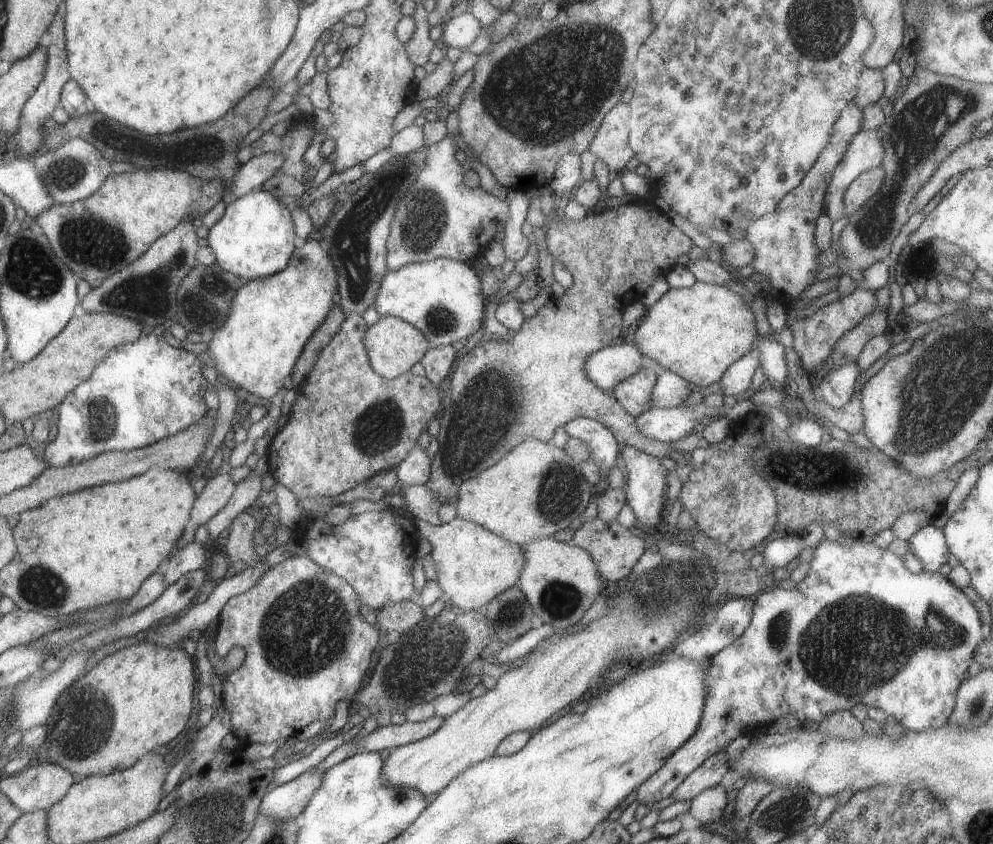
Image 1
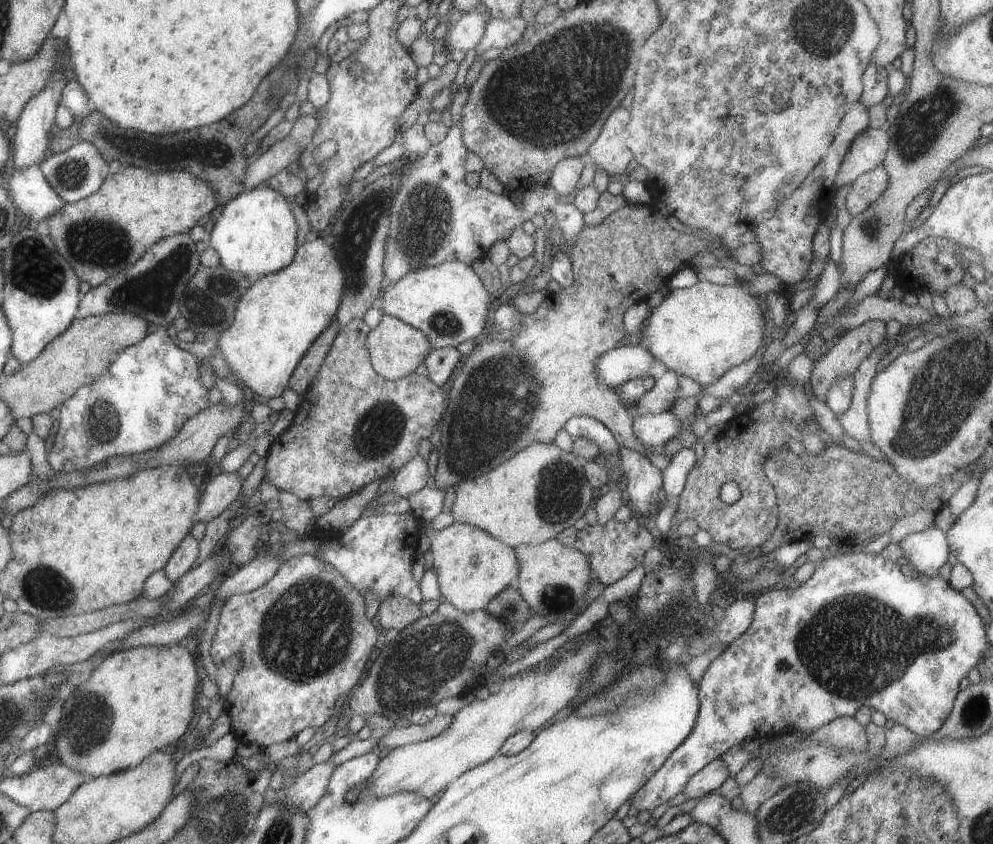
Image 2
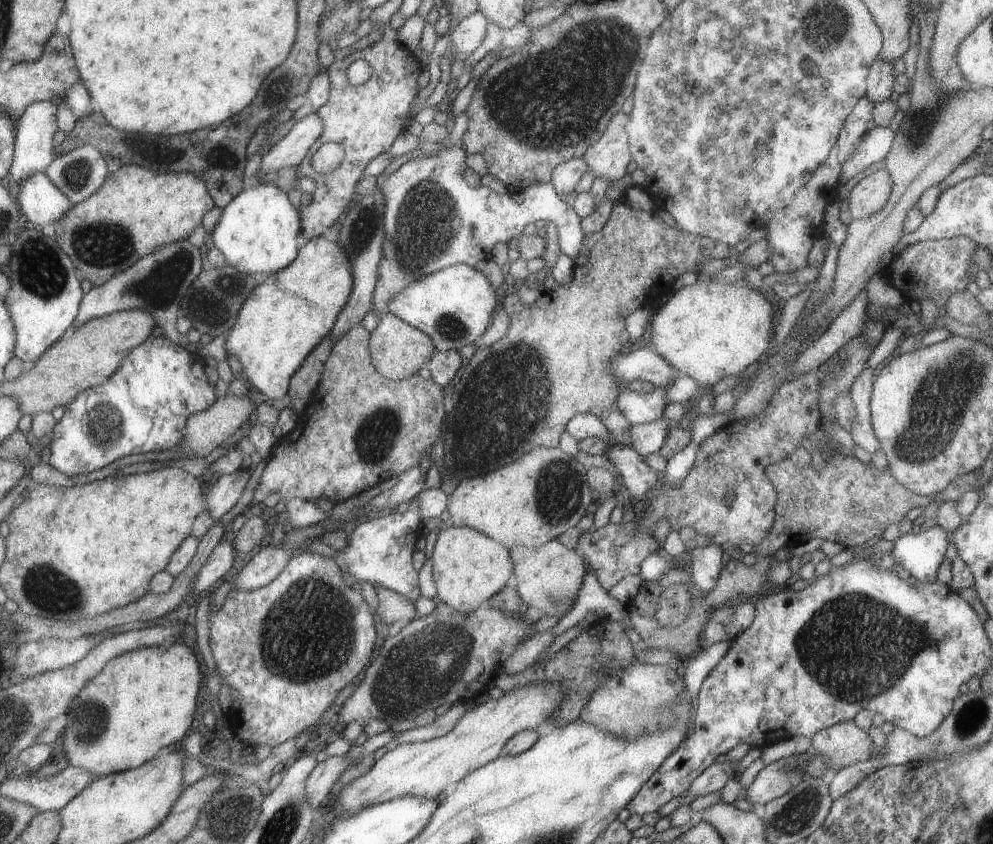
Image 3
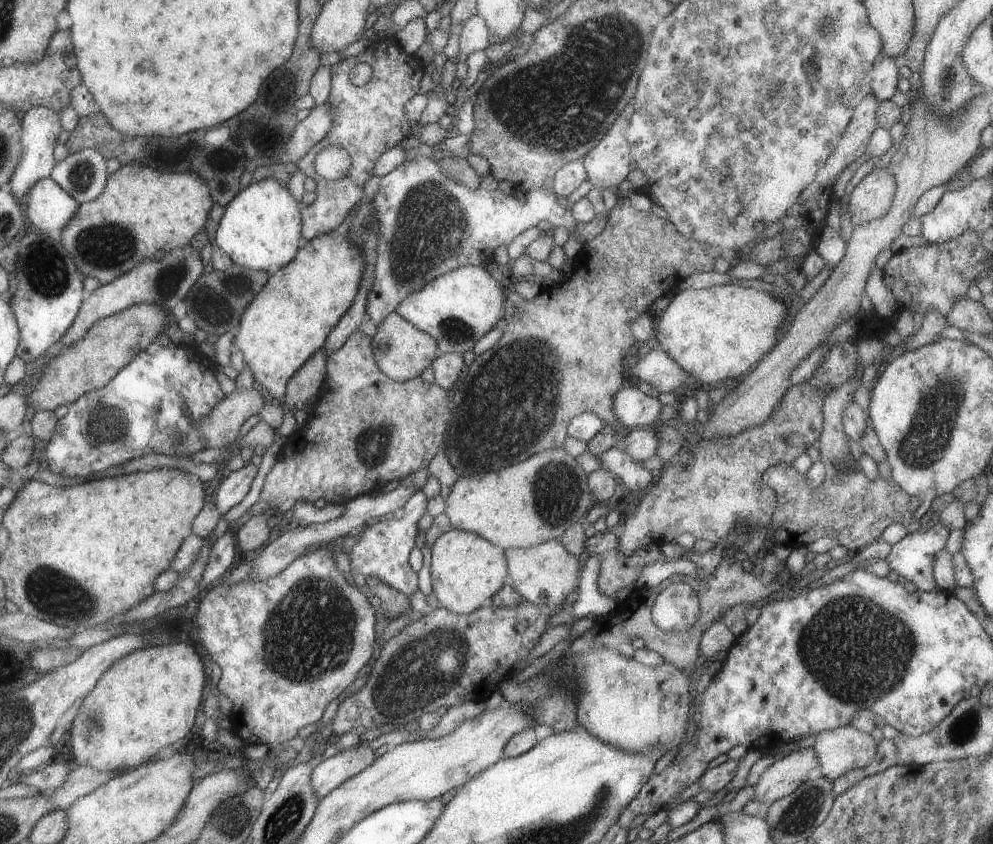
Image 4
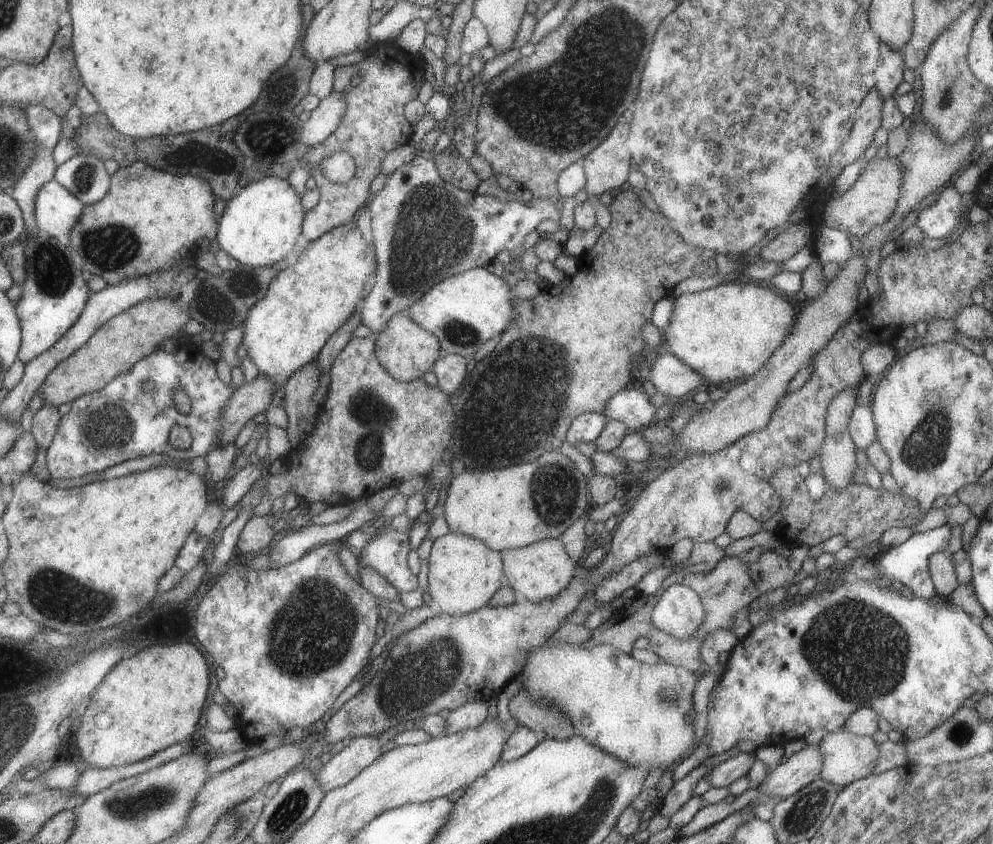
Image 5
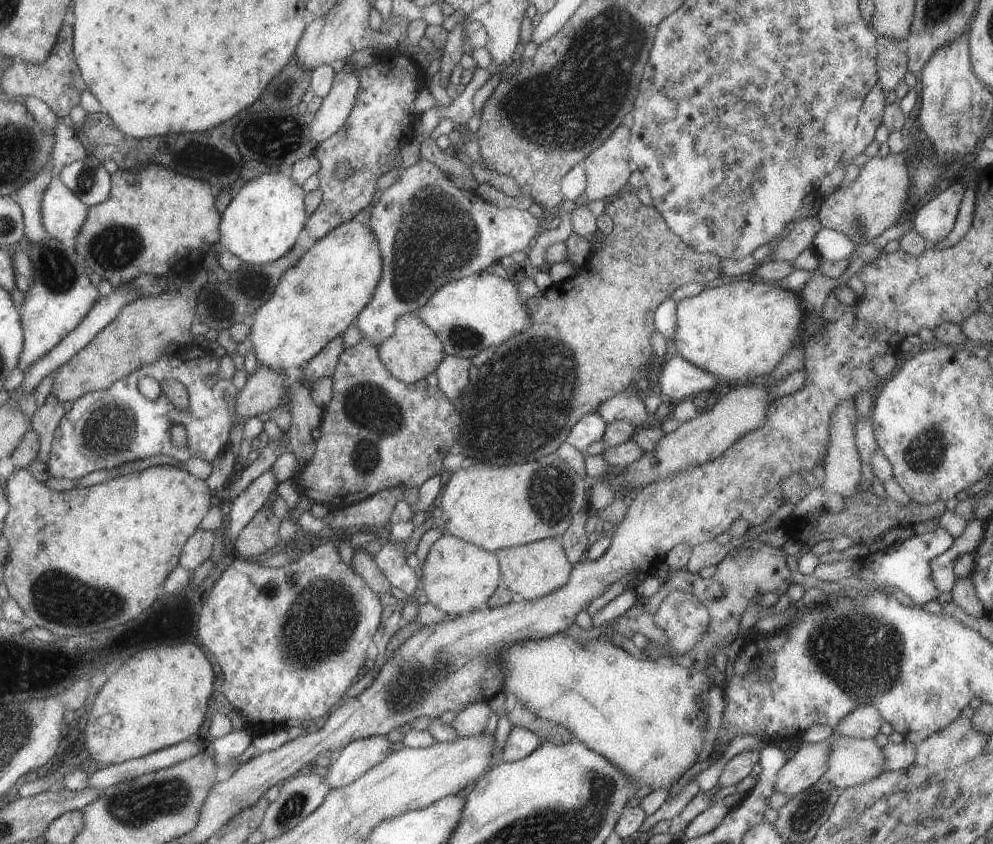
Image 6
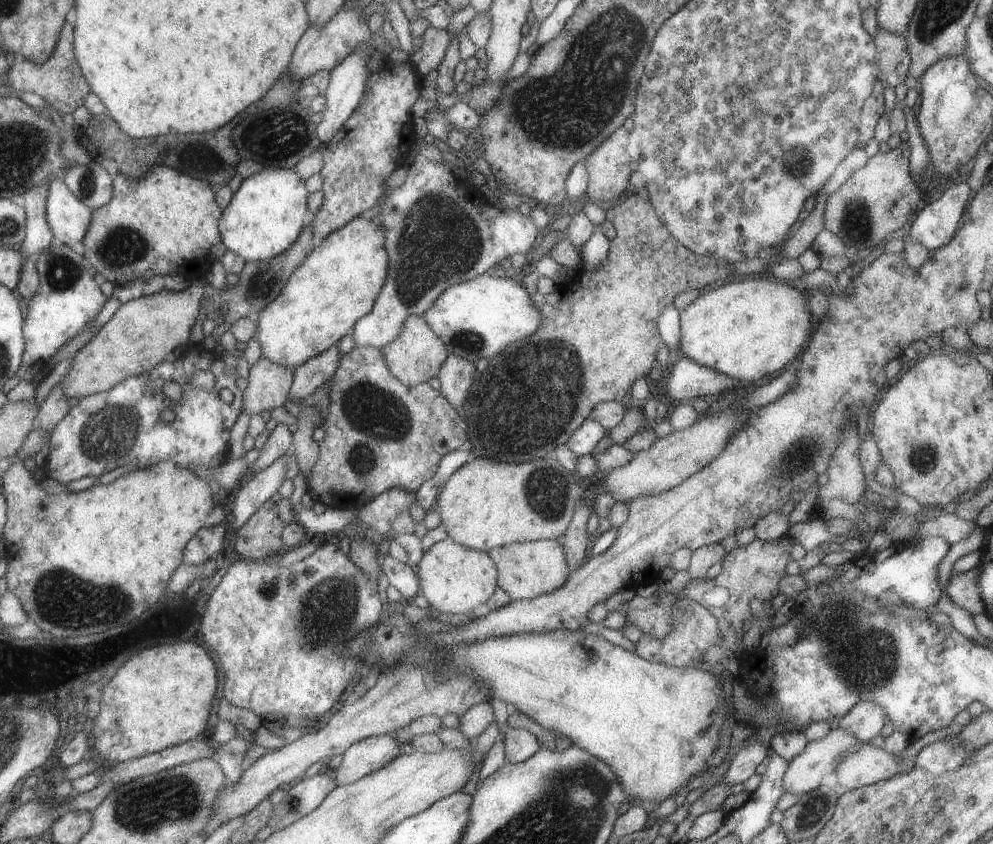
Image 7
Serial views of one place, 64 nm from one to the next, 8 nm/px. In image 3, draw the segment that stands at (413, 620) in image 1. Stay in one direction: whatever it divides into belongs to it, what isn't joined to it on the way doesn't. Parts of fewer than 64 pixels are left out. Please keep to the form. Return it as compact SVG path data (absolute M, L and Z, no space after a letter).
M373 586L373 589L378 600L375 611L385 624L393 625L398 621L410 621L416 617L415 606L406 596L381 586Z

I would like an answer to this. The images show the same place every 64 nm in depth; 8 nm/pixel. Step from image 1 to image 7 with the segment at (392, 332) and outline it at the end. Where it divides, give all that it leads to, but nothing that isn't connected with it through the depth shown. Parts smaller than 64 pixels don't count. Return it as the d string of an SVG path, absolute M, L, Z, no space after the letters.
M413 315L407 316L403 320L397 338L382 346L380 350L389 372L407 386L417 386L417 384L427 383L430 378L435 378L448 355L445 344L429 328L425 320L420 316Z

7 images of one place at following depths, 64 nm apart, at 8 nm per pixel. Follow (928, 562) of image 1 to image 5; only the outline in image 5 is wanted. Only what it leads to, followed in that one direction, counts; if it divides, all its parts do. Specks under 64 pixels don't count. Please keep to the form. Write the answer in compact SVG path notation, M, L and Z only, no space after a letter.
M945 523L939 528L927 530L923 533L913 534L908 540L901 542L899 546L893 546L886 552L881 552L882 556L872 558L876 567L882 574L892 581L899 581L913 593L914 597L931 598L937 595L930 578L929 558L937 552L943 551L948 546L950 539L950 526Z

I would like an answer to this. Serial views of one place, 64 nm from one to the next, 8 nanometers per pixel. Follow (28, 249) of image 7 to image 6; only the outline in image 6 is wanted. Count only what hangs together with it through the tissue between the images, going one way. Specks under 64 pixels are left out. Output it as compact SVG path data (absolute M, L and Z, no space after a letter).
M51 165L43 166L29 182L25 182L15 192L15 202L22 212L24 235L28 242L39 244L49 238L43 224L41 224L41 197L51 180Z

